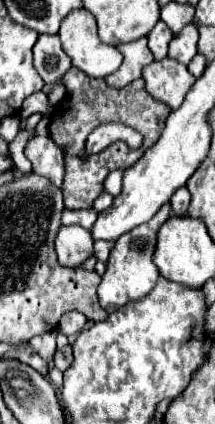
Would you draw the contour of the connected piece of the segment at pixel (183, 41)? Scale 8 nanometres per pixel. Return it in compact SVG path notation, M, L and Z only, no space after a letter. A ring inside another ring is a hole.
M187 23L169 43L169 57L181 61L183 65L187 65L193 55L197 53L197 27L193 23Z

